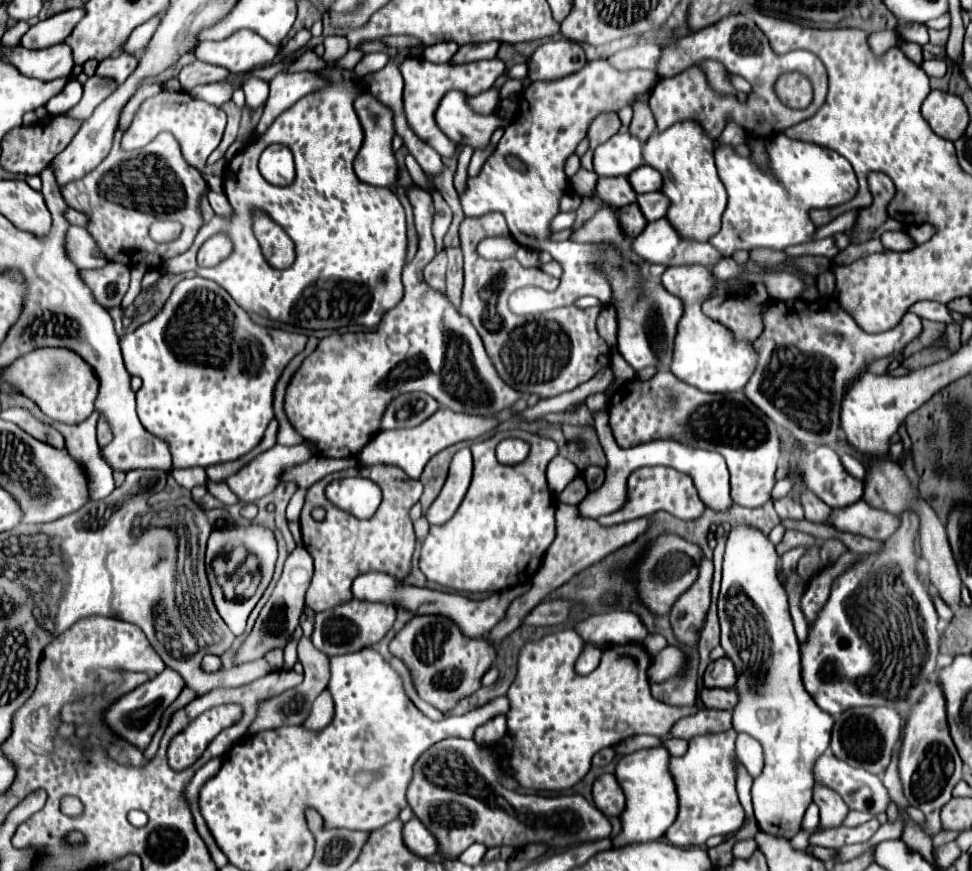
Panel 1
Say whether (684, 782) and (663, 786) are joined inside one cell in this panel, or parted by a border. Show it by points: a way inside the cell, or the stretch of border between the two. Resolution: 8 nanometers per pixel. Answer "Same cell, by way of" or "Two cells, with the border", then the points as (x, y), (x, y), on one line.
Two cells, with the border (663, 839), (667, 829), (677, 818), (679, 810), (675, 782), (673, 777), (670, 776), (668, 768), (670, 756)

